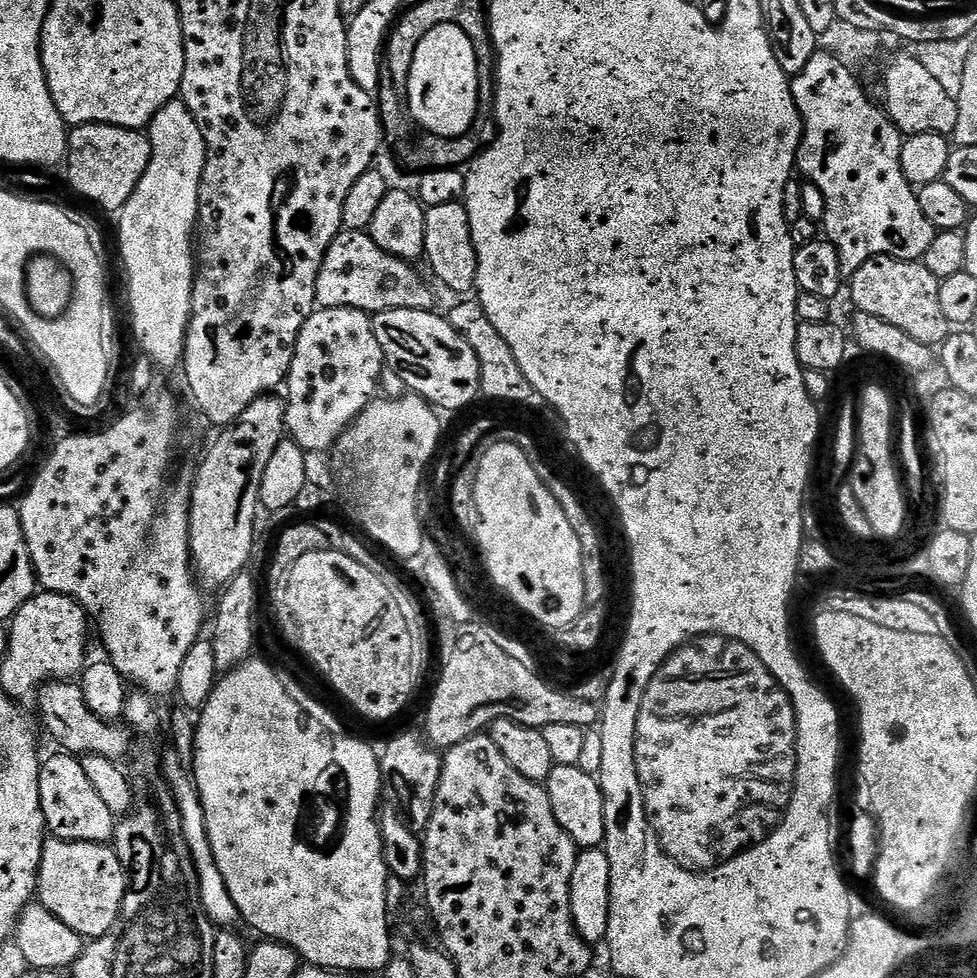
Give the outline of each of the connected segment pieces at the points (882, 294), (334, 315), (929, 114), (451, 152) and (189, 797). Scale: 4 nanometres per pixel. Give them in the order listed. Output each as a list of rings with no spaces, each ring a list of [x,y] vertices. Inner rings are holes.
[[[878,256],[874,260],[867,260],[867,262],[853,274],[850,278],[850,288],[852,284],[852,300],[856,303],[856,306],[854,306],[856,312],[865,312],[874,318],[878,318],[882,322],[890,322],[890,326],[898,326],[898,330],[906,330],[906,334],[910,334],[910,338],[918,338],[918,342],[939,346],[943,344],[945,338],[950,335],[948,319],[946,318],[946,314],[942,314],[942,306],[938,303],[940,281],[938,278],[934,278],[934,274],[930,274],[930,270],[926,270],[926,266],[922,262],[915,260],[895,260],[893,256]]]
[[[320,308],[313,312],[298,334],[292,365],[288,371],[284,422],[287,435],[304,449],[305,453],[324,452],[335,448],[343,432],[366,410],[366,406],[377,399],[379,375],[386,365],[382,346],[374,338],[372,316],[357,308]]]
[[[900,50],[889,55],[884,68],[884,100],[882,107],[894,126],[905,137],[914,134],[942,134],[951,137],[958,126],[958,102],[947,93],[946,87],[918,62],[911,51]]]
[[[386,74],[381,75],[378,89],[378,107],[380,110],[380,127],[383,135],[392,143],[396,156],[408,168],[413,168],[416,174],[423,173],[429,168],[460,168],[476,159],[482,146],[487,145],[490,140],[488,136],[491,125],[478,118],[472,124],[472,130],[466,136],[455,138],[444,138],[439,141],[440,152],[436,152],[437,137],[421,130],[416,121],[412,119],[396,83]]]
[[[169,754],[165,760],[162,760],[162,771],[168,787],[176,797],[176,805],[182,818],[182,834],[190,846],[190,858],[198,874],[200,901],[204,907],[204,913],[217,929],[235,929],[237,927],[235,924],[239,925],[242,917],[238,906],[234,906],[234,898],[230,898],[230,890],[226,890],[226,881],[222,879],[222,870],[218,870],[218,862],[214,862],[214,850],[210,847],[210,834],[206,834],[206,818],[200,805],[200,796],[196,793],[193,777],[175,754]]]

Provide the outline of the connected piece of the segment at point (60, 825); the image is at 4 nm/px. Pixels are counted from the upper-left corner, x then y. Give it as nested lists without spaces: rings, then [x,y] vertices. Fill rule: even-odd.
[[[63,750],[57,753],[57,756],[52,756],[49,760],[47,757],[41,763],[38,778],[45,829],[57,840],[108,844],[115,837],[117,817],[110,806],[102,802],[98,790],[94,790],[94,782],[86,778],[86,770],[82,770],[80,760]]]

